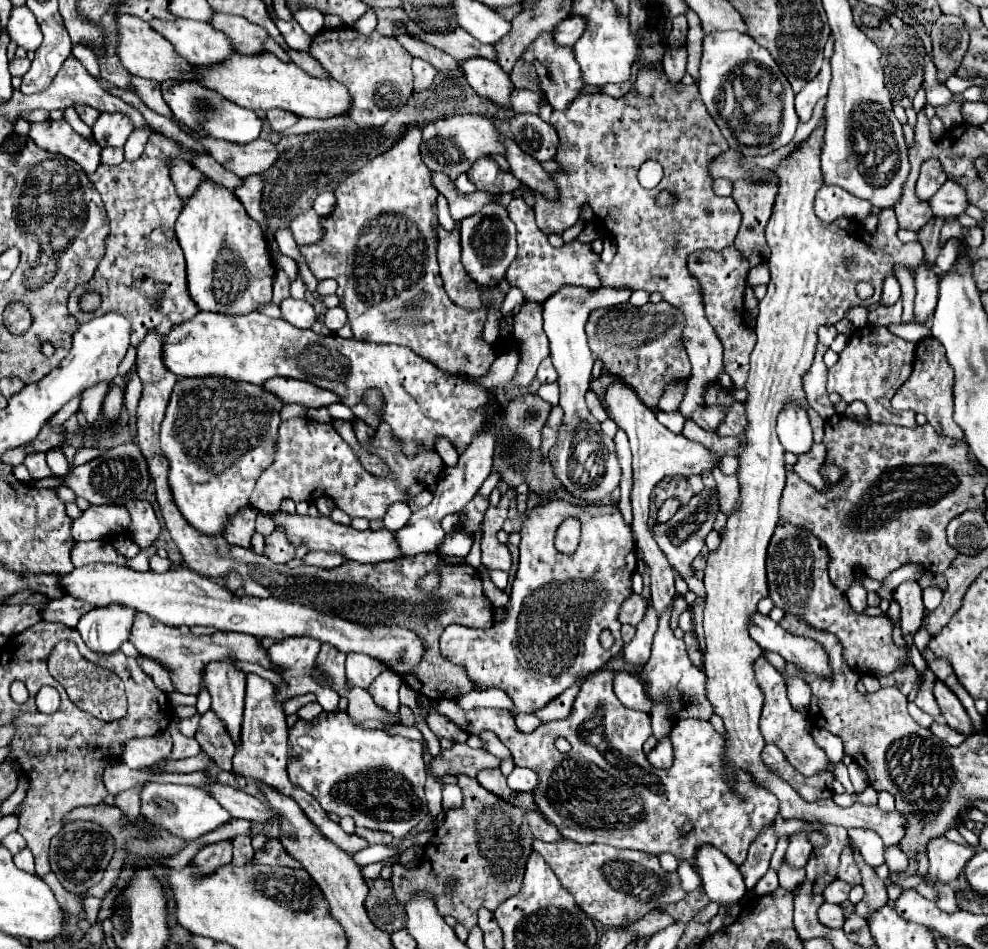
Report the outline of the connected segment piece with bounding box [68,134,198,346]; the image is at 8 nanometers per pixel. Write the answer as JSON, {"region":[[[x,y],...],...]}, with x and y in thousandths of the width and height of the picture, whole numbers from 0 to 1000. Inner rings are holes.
{"region":[[[154,141],[140,169],[126,169],[119,175],[101,173],[91,185],[107,217],[113,247],[107,255],[107,270],[99,278],[95,291],[71,308],[69,329],[79,341],[107,329],[126,331],[134,341],[134,365],[140,365],[152,346],[166,354],[176,341],[188,339],[200,331],[200,325],[192,318],[192,310],[188,310],[188,276],[176,247],[176,234],[186,219],[186,211],[180,207],[172,188],[172,169],[178,166],[194,171],[194,164],[176,148]],[[89,306],[97,306],[103,312],[103,320],[97,329],[83,329],[79,322],[79,314]]]}

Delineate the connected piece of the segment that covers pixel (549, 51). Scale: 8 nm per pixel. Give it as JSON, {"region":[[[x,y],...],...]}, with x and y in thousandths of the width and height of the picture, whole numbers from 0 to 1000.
{"region":[[[547,34],[545,40],[528,55],[526,61],[540,67],[543,78],[545,78],[545,89],[553,101],[553,107],[561,116],[573,116],[587,101],[589,93],[593,91],[589,84],[587,67],[581,61],[581,53],[573,51],[573,48],[565,48],[561,44],[561,34]]]}

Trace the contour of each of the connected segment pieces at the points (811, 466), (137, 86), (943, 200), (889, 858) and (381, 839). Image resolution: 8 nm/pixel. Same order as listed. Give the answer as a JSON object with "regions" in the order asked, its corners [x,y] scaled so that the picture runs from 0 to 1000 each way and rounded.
{"regions":[[[[824,468],[824,472],[814,478],[814,481],[808,481],[808,489],[804,491],[804,497],[814,506],[818,508],[820,512],[826,512],[828,516],[836,514],[836,508],[832,506],[832,502],[828,499],[828,491],[836,485],[836,470],[834,468]]],[[[136,80],[136,95],[138,95],[138,99],[144,103],[144,107],[146,107],[152,116],[156,116],[156,118],[160,118],[160,120],[164,120],[164,122],[174,122],[174,120],[172,120],[172,114],[168,114],[168,107],[166,107],[166,103],[164,103],[162,89],[160,89],[160,86],[152,86],[152,84],[148,84],[148,82]]],[[[960,190],[939,213],[943,217],[945,228],[949,228],[949,230],[972,228],[972,226],[978,223],[980,215],[982,215],[978,200],[964,190]]],[[[899,891],[897,894],[897,910],[901,915],[901,921],[911,921],[913,917],[919,915],[919,902],[911,894]]],[[[360,872],[358,879],[368,883],[372,889],[397,889],[399,883],[397,879],[391,879],[391,877],[379,877],[371,872]]]]}

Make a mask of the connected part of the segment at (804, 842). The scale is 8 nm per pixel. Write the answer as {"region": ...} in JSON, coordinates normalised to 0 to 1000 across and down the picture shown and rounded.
{"region":[[[812,875],[812,877],[802,879],[802,885],[800,885],[798,896],[794,900],[796,908],[802,915],[814,915],[818,910],[818,904],[822,900],[822,889],[818,887],[818,879],[820,879],[820,875]]]}

